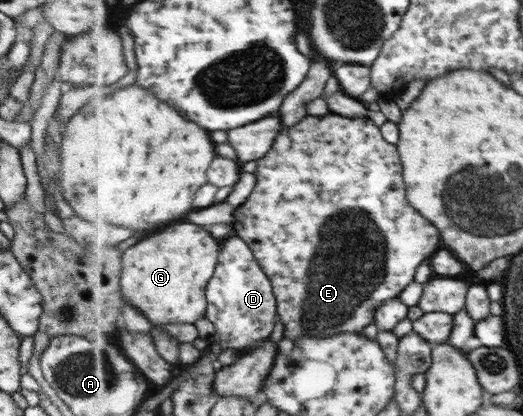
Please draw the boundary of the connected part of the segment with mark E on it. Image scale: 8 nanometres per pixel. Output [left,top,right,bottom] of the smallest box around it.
[232,114,443,341]

